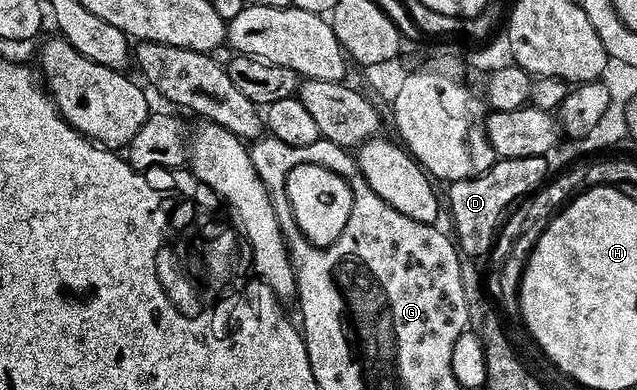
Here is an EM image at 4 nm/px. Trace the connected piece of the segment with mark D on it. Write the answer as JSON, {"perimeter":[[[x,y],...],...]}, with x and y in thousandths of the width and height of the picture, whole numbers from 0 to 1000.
{"perimeter":[[[818,400],[816,405],[786,405],[779,410],[758,446],[747,456],[732,456],[706,469],[700,479],[699,528],[708,536],[708,569],[714,577],[713,618],[725,649],[741,662],[757,664],[757,651],[771,641],[777,597],[796,549],[796,536],[813,508],[826,510],[860,464],[857,403]]]}

